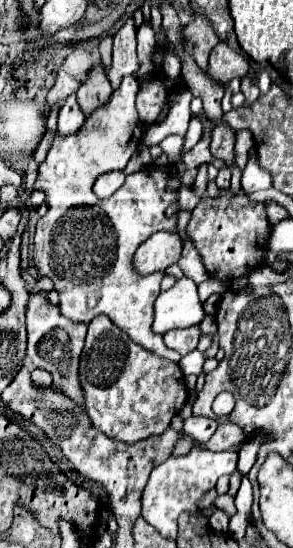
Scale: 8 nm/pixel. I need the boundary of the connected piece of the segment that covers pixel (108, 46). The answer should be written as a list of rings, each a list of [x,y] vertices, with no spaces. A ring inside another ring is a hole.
[[[104,36],[100,38],[100,56],[102,56],[102,66],[108,72],[110,68],[110,58],[112,58],[112,38]]]

